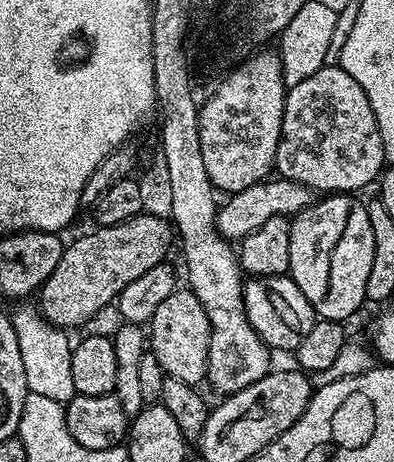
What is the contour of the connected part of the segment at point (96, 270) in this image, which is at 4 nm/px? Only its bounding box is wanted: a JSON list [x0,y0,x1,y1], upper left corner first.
[38,214,174,330]

